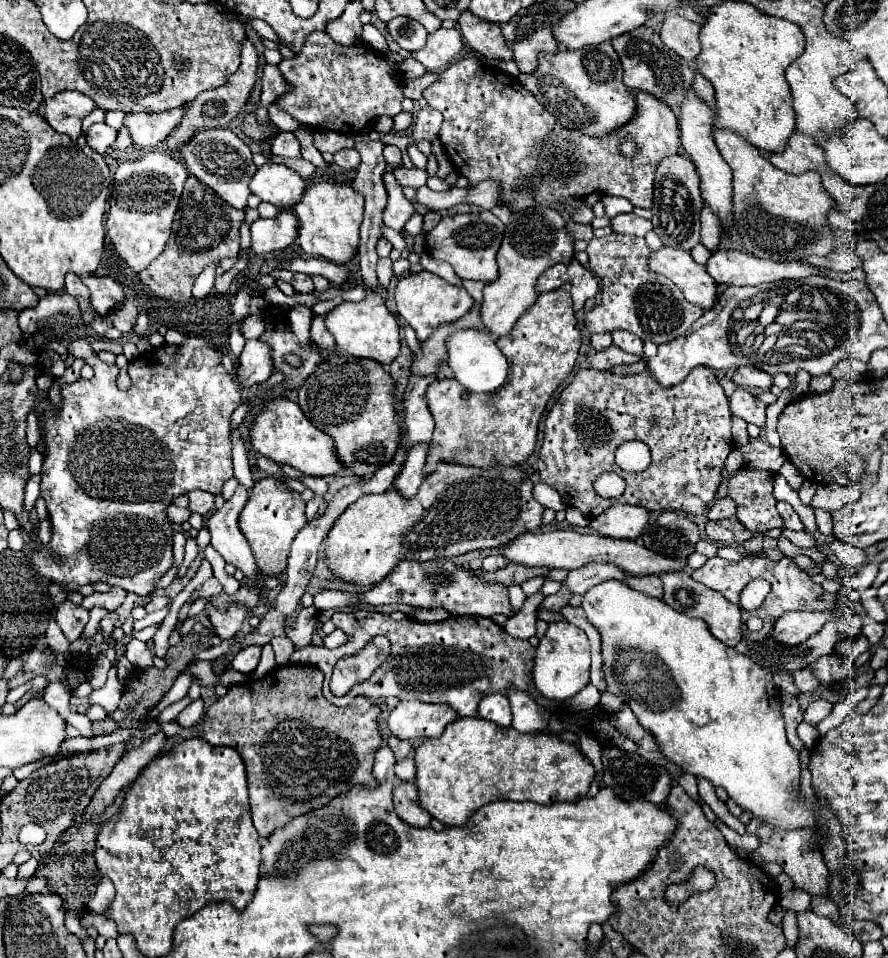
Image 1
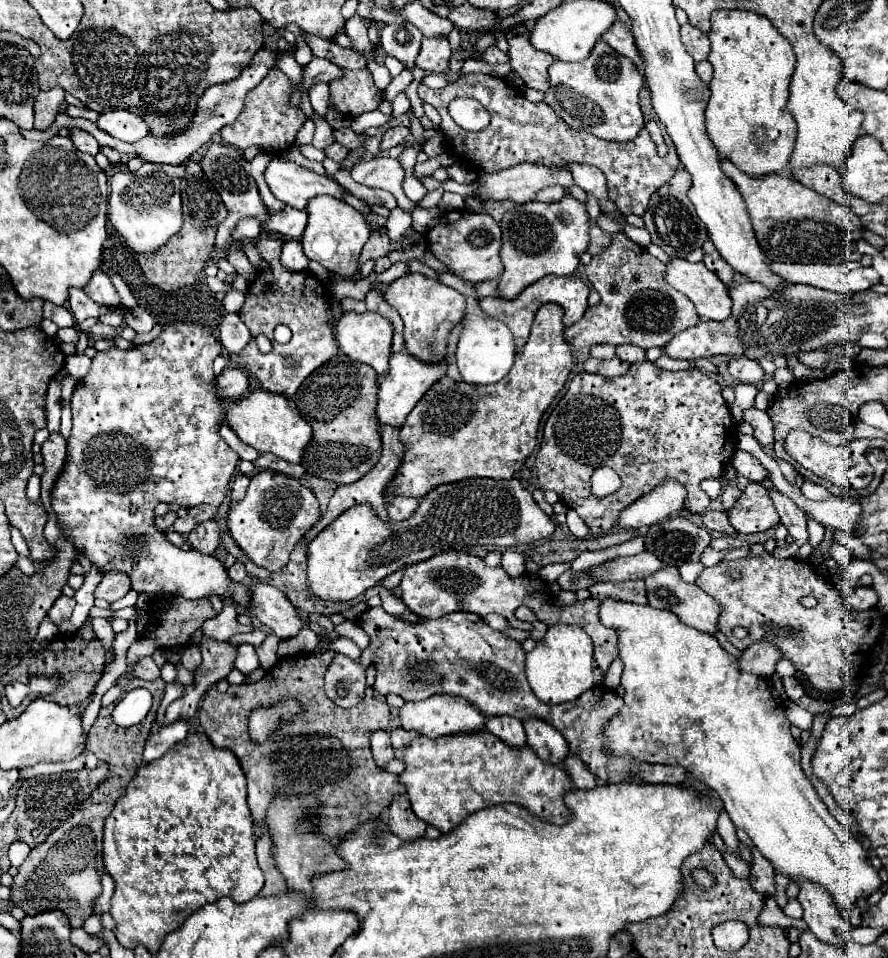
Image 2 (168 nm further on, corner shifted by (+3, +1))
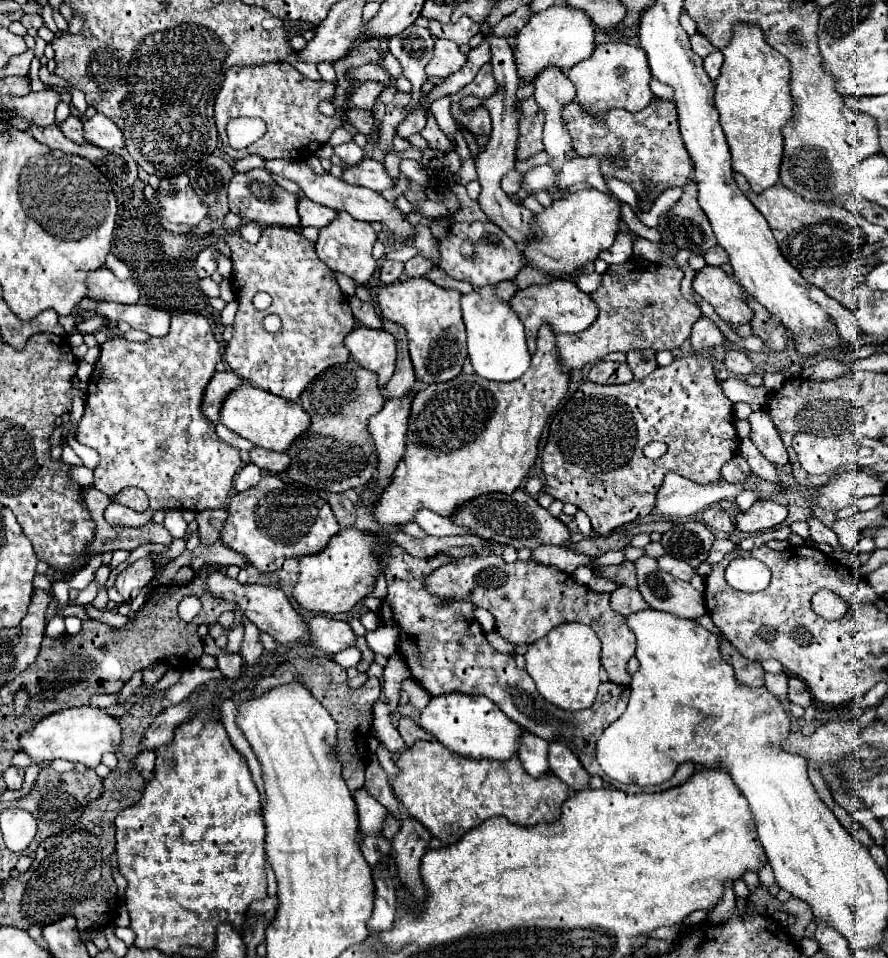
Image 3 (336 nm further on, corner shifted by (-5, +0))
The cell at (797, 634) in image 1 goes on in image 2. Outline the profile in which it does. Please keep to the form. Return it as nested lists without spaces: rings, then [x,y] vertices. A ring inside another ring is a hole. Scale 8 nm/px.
[[[765,639],[765,641],[757,641],[745,649],[739,659],[739,665],[743,671],[769,677],[775,673],[775,665],[781,657],[783,655],[779,653],[779,649],[775,649],[775,643]]]

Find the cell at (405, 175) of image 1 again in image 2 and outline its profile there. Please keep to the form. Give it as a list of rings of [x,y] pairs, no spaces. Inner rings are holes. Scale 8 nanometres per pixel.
[[[375,157],[369,161],[359,161],[351,169],[351,177],[367,187],[377,187],[385,189],[395,195],[399,207],[405,211],[413,211],[415,203],[411,203],[405,193],[403,193],[403,179],[405,179],[405,169],[397,159],[391,157]]]

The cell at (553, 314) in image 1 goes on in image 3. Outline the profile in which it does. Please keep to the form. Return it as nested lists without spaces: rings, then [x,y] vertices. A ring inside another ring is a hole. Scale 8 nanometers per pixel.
[[[543,326],[537,338],[537,352],[531,358],[531,368],[519,380],[503,384],[483,380],[475,374],[459,374],[449,382],[431,384],[415,392],[411,400],[405,454],[395,470],[393,482],[383,490],[379,502],[375,504],[373,518],[379,522],[379,526],[397,528],[407,522],[413,522],[415,512],[419,512],[421,508],[429,508],[439,516],[449,518],[463,504],[467,504],[467,500],[473,500],[475,496],[491,492],[515,492],[537,458],[537,444],[541,432],[547,424],[549,414],[565,396],[567,384],[569,374],[561,370],[555,354],[555,334],[551,334],[549,326]]]

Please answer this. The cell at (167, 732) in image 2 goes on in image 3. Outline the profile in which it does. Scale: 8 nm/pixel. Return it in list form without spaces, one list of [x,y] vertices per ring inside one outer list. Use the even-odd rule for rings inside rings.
[[[143,752],[137,760],[135,760],[135,768],[139,770],[139,772],[143,772],[143,770],[153,770],[153,764],[155,764],[155,752]]]

